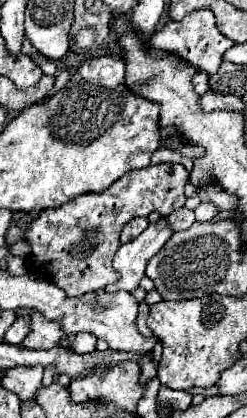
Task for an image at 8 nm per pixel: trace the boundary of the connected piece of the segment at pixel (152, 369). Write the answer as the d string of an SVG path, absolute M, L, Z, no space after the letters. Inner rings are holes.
M146 357L146 359L142 359L142 361L140 361L140 369L142 369L140 381L148 383L148 379L156 375L156 363L154 363L154 359L152 359L152 357L150 357L150 359L148 359L148 357Z

